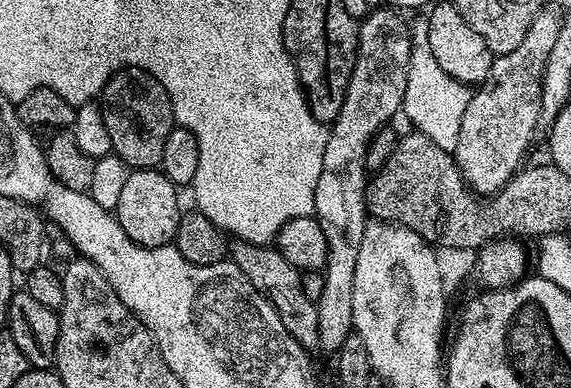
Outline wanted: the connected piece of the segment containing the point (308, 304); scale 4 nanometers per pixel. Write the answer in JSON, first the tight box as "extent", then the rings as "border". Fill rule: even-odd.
{"extent":[231,242,319,349],"border":[[[234,242],[231,247],[231,262],[241,270],[243,277],[255,285],[255,289],[279,313],[287,333],[299,341],[306,349],[316,348],[319,344],[319,313],[315,300],[307,297],[298,271],[283,253],[272,246],[256,247],[254,243]],[[234,246],[234,247],[233,247]]]}

